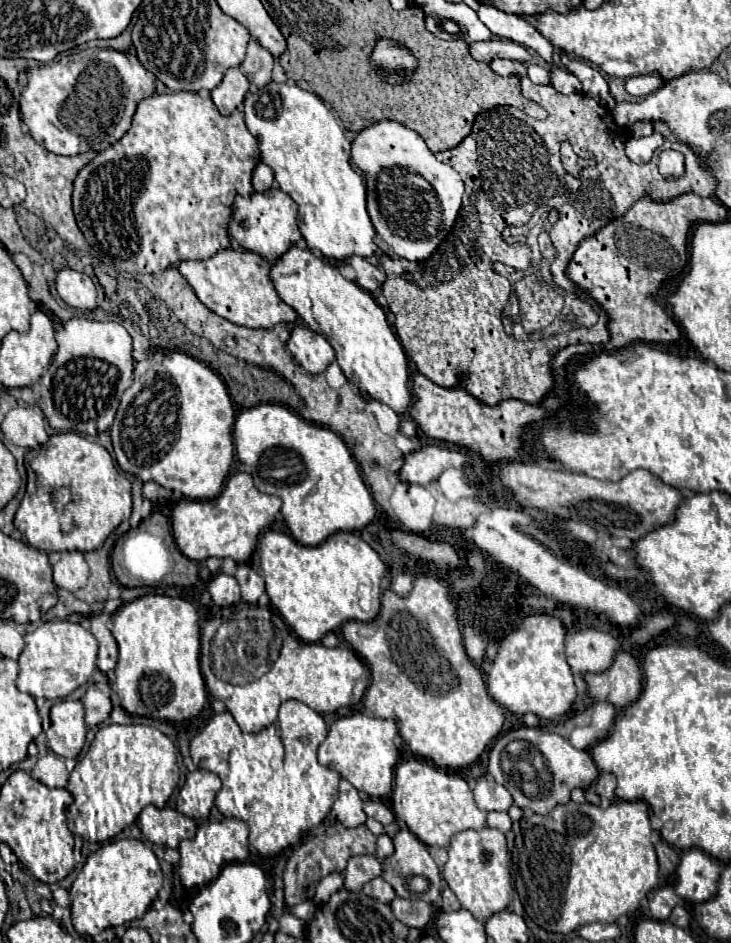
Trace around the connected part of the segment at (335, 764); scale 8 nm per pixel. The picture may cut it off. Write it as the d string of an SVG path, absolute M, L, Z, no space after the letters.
M364 712L344 716L330 726L326 740L318 748L318 762L336 770L358 792L364 792L370 798L386 798L392 792L394 768L398 762L398 750L394 746L396 734L398 728L394 720L374 718Z

